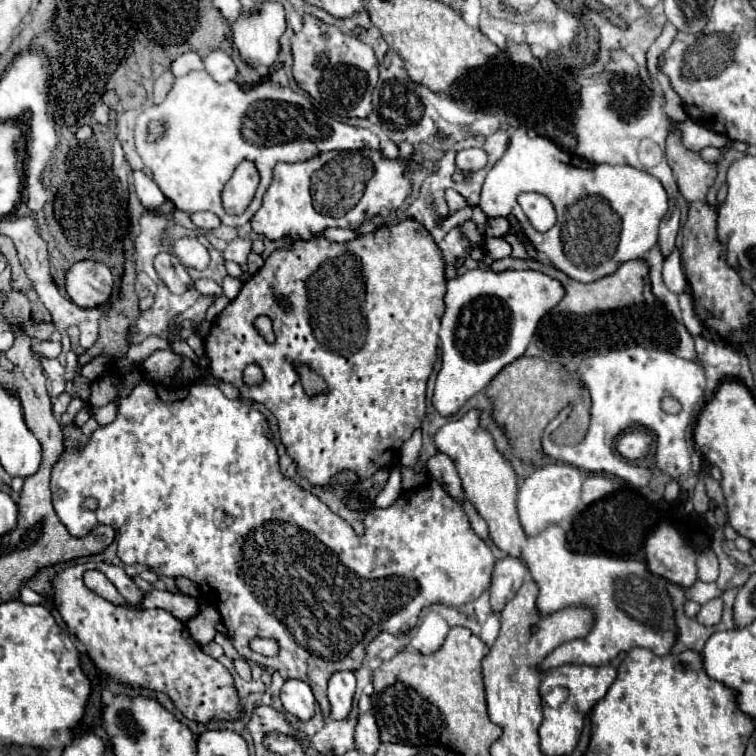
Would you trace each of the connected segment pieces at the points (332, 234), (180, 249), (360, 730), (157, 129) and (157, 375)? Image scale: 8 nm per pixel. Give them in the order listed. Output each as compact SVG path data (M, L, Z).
M325 229L321 231L317 237L325 237L329 241L349 241L353 239L357 233L353 229Z
M181 237L173 245L173 255L179 257L179 261L185 267L205 269L209 265L209 253L207 249L197 241L197 237Z
M361 695L359 719L357 719L357 727L355 727L355 747L365 751L365 755L373 755L379 745L381 745L379 729L377 729L375 717L371 713L371 699L367 695Z
M151 121L151 123L149 123L149 129L147 129L147 139L149 139L149 141L161 139L163 133L165 133L165 123L163 123L163 121Z
M155 351L153 355L147 357L147 361L143 363L145 371L147 371L147 379L151 381L167 381L175 367L179 365L179 355L173 351Z

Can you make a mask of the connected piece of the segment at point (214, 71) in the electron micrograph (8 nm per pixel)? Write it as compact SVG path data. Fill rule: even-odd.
M211 51L203 59L203 63L205 63L205 69L213 75L213 79L217 83L227 83L237 77L237 67L235 67L233 59L223 51Z

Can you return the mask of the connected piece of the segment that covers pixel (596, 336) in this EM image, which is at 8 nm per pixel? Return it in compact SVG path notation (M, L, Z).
M507 257L495 261L491 269L537 269L557 277L563 283L567 291L565 297L541 319L535 335L535 343L551 355L593 355L639 345L647 349L665 349L683 359L697 359L693 349L693 335L689 335L685 325L677 323L677 319L667 311L667 307L653 295L649 283L649 265L645 259L621 263L621 267L613 275L601 277L593 283L573 281L565 273L535 259Z

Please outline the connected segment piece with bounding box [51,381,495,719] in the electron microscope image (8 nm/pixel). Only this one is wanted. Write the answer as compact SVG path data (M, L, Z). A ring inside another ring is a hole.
M151 381L137 385L127 399L119 399L119 413L117 413L117 419L111 425L105 425L105 427L99 427L97 431L93 431L87 445L81 447L79 451L75 451L75 453L65 451L61 455L61 459L55 463L53 475L51 475L53 507L59 515L59 519L63 521L63 525L67 527L67 531L75 537L87 535L95 527L95 523L111 525L111 527L115 527L115 531L119 529L117 555L121 557L123 563L129 563L129 565L141 563L145 567L157 569L161 575L187 577L187 579L195 581L201 589L201 597L205 601L209 601L219 611L221 621L227 627L229 639L231 639L233 647L237 649L237 653L241 657L245 657L247 661L255 661L263 667L271 667L271 669L279 671L283 679L295 677L295 679L303 679L305 683L309 683L325 719L329 719L329 709L331 709L329 699L327 699L329 675L333 675L333 671L343 671L343 669L355 671L365 657L365 645L377 633L381 633L381 631L389 631L393 635L407 633L409 627L413 627L417 623L417 617L419 617L419 613L425 605L433 605L433 603L441 601L445 605L459 607L459 605L465 605L469 601L475 601L483 591L489 589L491 571L493 571L493 565L495 565L495 557L491 553L491 547L481 537L477 537L473 533L469 519L463 513L461 505L435 479L429 479L429 483L425 483L421 487L407 489L407 493L401 493L399 495L401 499L397 499L393 505L367 513L367 521L365 521L367 531L361 537L357 537L353 527L347 521L337 517L311 491L303 489L299 483L295 483L293 479L289 479L281 473L279 453L277 453L275 441L271 437L269 421L253 405L249 405L241 399L231 401L223 395L223 391L217 385L207 385L207 383L189 387L187 395L179 401L171 401L167 395L169 393L163 393L159 389L159 385L153 385ZM87 497L93 497L97 501L95 511L89 511L89 509L83 507ZM253 637L273 637L273 639L277 639L279 647L281 647L279 655L277 657L263 657L259 653L253 653L249 649L249 641Z

